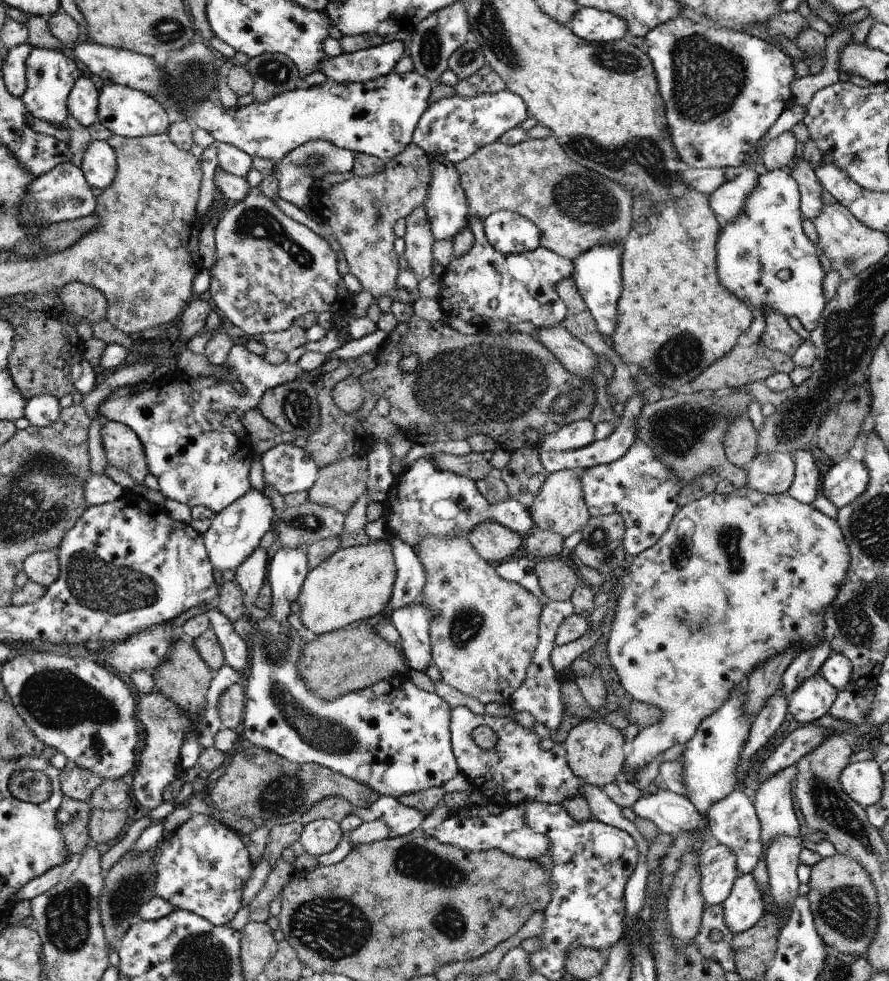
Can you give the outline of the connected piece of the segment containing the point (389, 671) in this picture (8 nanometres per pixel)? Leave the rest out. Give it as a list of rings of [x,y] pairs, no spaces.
[[[366,622],[354,628],[322,633],[312,641],[302,642],[301,678],[321,699],[331,701],[396,675],[408,676],[410,668],[405,658],[393,644],[375,635],[371,627]]]

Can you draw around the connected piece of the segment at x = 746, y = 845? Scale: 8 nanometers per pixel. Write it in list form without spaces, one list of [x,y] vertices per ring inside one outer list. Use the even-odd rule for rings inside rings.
[[[734,789],[728,796],[714,803],[707,812],[707,821],[711,834],[720,845],[726,845],[734,851],[740,874],[751,873],[763,856],[761,841],[761,824],[755,806],[748,799],[749,792],[745,789]]]

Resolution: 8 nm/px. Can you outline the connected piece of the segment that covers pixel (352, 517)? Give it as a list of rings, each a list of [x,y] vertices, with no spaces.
[[[364,496],[353,506],[352,510],[344,513],[345,523],[341,532],[341,543],[353,547],[372,541],[365,531],[368,522],[367,508],[371,502],[367,496]]]

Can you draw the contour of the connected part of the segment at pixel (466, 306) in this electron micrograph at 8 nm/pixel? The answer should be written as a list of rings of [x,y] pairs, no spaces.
[[[470,218],[468,222],[475,236],[472,248],[463,256],[453,257],[440,277],[440,290],[437,296],[438,304],[445,316],[456,314],[462,320],[479,327],[487,328],[490,321],[506,321],[508,324],[531,322],[535,327],[551,327],[564,324],[567,313],[565,302],[559,297],[556,285],[573,274],[573,262],[558,256],[555,252],[542,246],[530,252],[520,254],[504,254],[497,251],[486,238],[483,220]]]

